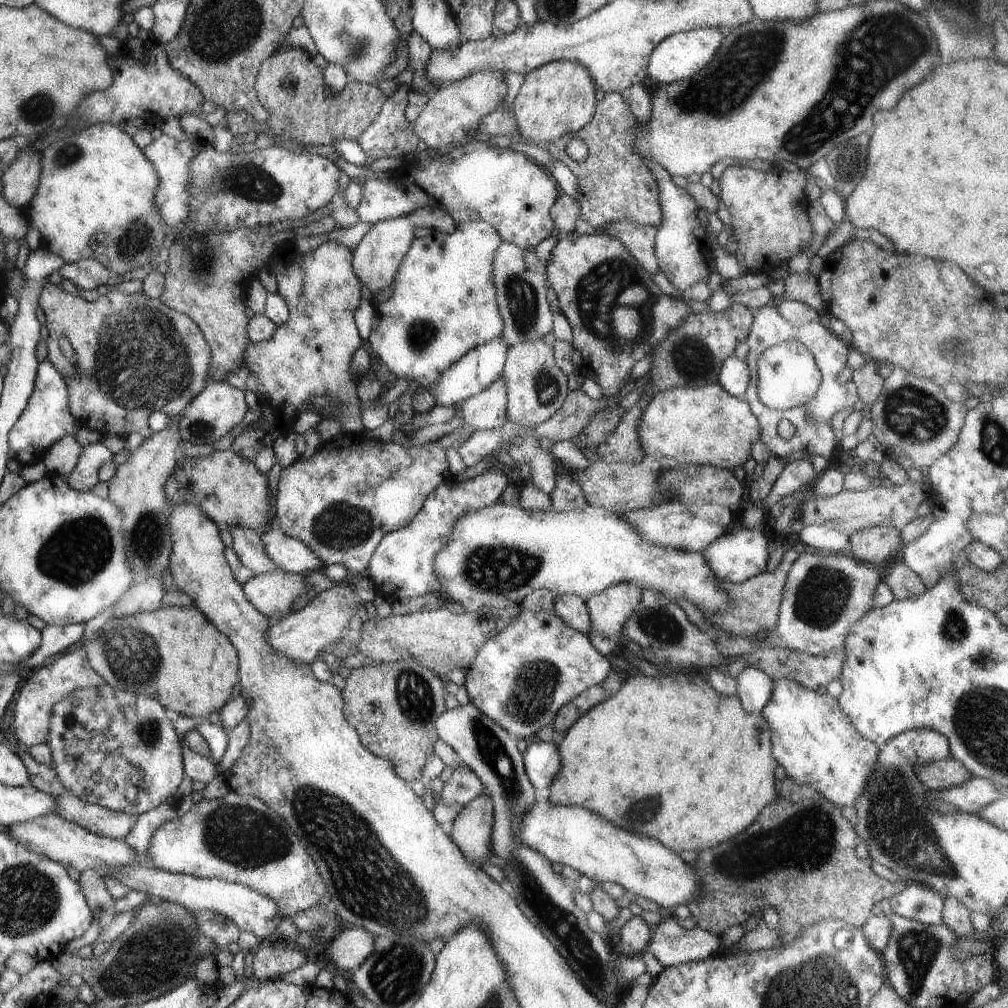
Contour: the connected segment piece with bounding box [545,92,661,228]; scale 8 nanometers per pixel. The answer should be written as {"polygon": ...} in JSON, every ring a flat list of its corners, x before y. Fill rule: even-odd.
{"polygon":[[604,92,603,98,594,106,589,124,545,145,547,154,560,160,575,176,578,187,574,199,578,206,578,218,595,228,615,220,631,220,633,224,653,228,661,222,657,182,641,156,633,150,635,121,621,93],[575,139,584,141,587,147,587,156,581,162,575,162,565,154,566,141]]}

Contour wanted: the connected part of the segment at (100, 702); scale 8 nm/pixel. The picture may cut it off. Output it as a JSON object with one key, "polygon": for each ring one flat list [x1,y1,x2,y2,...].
{"polygon":[[103,683,101,686,86,686,85,688,79,688,79,690,73,690,71,694,67,694,63,700,55,702,55,706,51,706,51,714,49,714,49,732,47,732,47,742,51,752,51,767,55,770,61,786,67,790,66,794,73,795,83,802,89,802,89,804,95,804,112,810,113,812,122,812,123,814,129,814,129,816,138,817,143,812,159,806,161,802,165,802,168,798,171,798,177,788,183,774,183,763,181,760,181,744,179,744,179,737,175,733,174,727,171,722,165,716,165,709,159,702,155,702,154,698,149,696,141,696,140,694,131,694,131,692,123,692,123,690,117,690,111,688,109,684]]}

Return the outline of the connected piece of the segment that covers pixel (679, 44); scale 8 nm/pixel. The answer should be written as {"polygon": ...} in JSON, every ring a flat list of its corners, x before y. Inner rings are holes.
{"polygon":[[711,27,689,29,670,34,651,50,645,65,646,78,652,81,652,87,668,85,672,82,682,81,684,78,691,78,707,66,707,62,719,50,721,42,723,42,723,36,721,36,719,30]]}

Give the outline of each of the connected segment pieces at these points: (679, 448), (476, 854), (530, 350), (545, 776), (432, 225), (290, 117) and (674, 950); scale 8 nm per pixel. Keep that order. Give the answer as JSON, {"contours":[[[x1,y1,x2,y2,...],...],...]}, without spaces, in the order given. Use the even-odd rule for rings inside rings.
{"contours":[[[716,382,697,388,673,386,657,392,637,422,641,452,658,462,660,470,709,465,733,471,751,456,751,445,759,440,759,433,747,402,727,394]],[[485,792,479,793,461,807,449,827,449,838,461,854,476,867,486,862,491,854,489,832,493,824,492,800]],[[542,338,521,342,508,348,501,378,507,388,505,420,523,426,537,426,551,414,555,414,568,392,567,375,555,366,553,349,549,348]],[[553,732,554,737,551,742,531,742,527,743,522,753,523,768,529,779,529,784,535,788,545,788,560,770,559,754,557,754,557,744,562,735]],[[425,205,413,212,398,217,388,218,373,223,364,236,351,248,351,268,357,280,365,285,373,298,379,291,385,289,393,282,393,276,399,268,401,258,414,239,413,230,425,228,449,234,455,230,456,224,439,206]],[[301,48,277,50,261,62,255,76,254,89,261,108,265,108,269,114,269,118,261,122,262,136,272,138,273,146,287,148,287,150,297,150,297,148,307,150,312,146,332,145,335,138,345,138,345,140,356,142,359,134,373,122,383,102,387,100,385,94,379,90,379,86,359,84,349,80,339,94,323,97,323,92,326,91,322,74,323,69,315,66,311,54]],[[668,918,655,927,645,951,663,967,668,967,707,958,723,947,721,936,699,926,684,929,675,919]]]}

